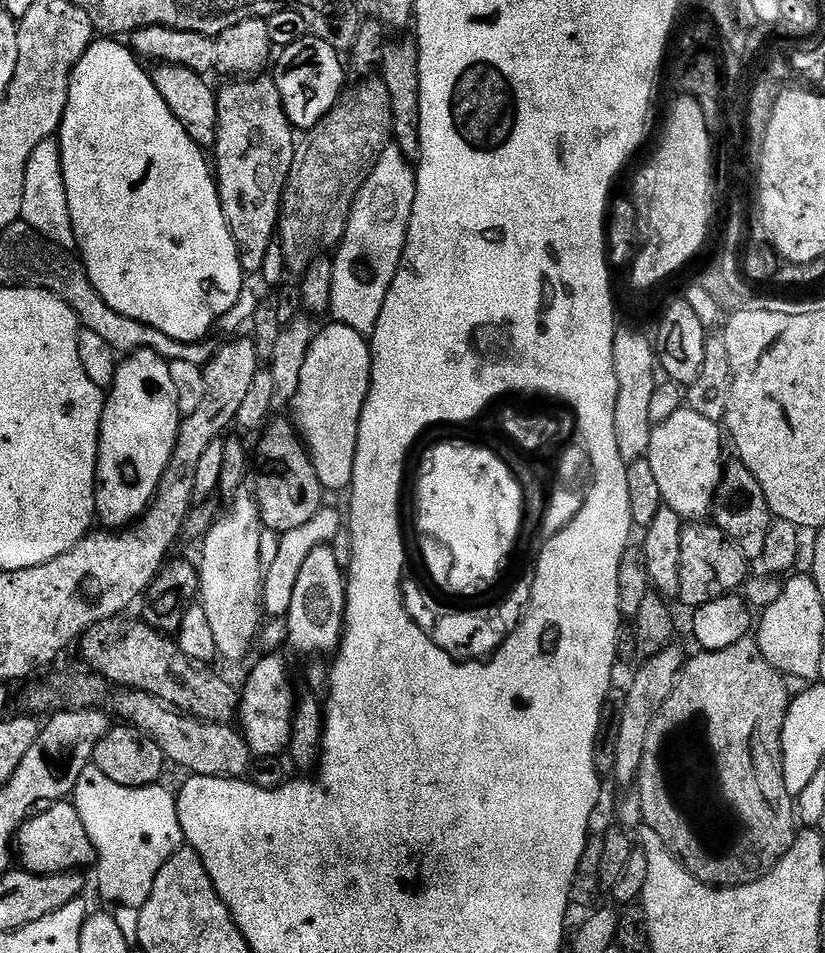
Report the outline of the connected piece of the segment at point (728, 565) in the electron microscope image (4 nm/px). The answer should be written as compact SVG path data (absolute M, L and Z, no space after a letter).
M688 522L685 523L682 530L682 582L680 583L679 603L682 602L688 607L688 610L695 610L706 606L708 602L714 602L715 599L735 593L743 589L745 580L749 579L750 571L749 561L745 560L744 555L739 552L735 544L729 540L721 528L716 527L712 522Z

